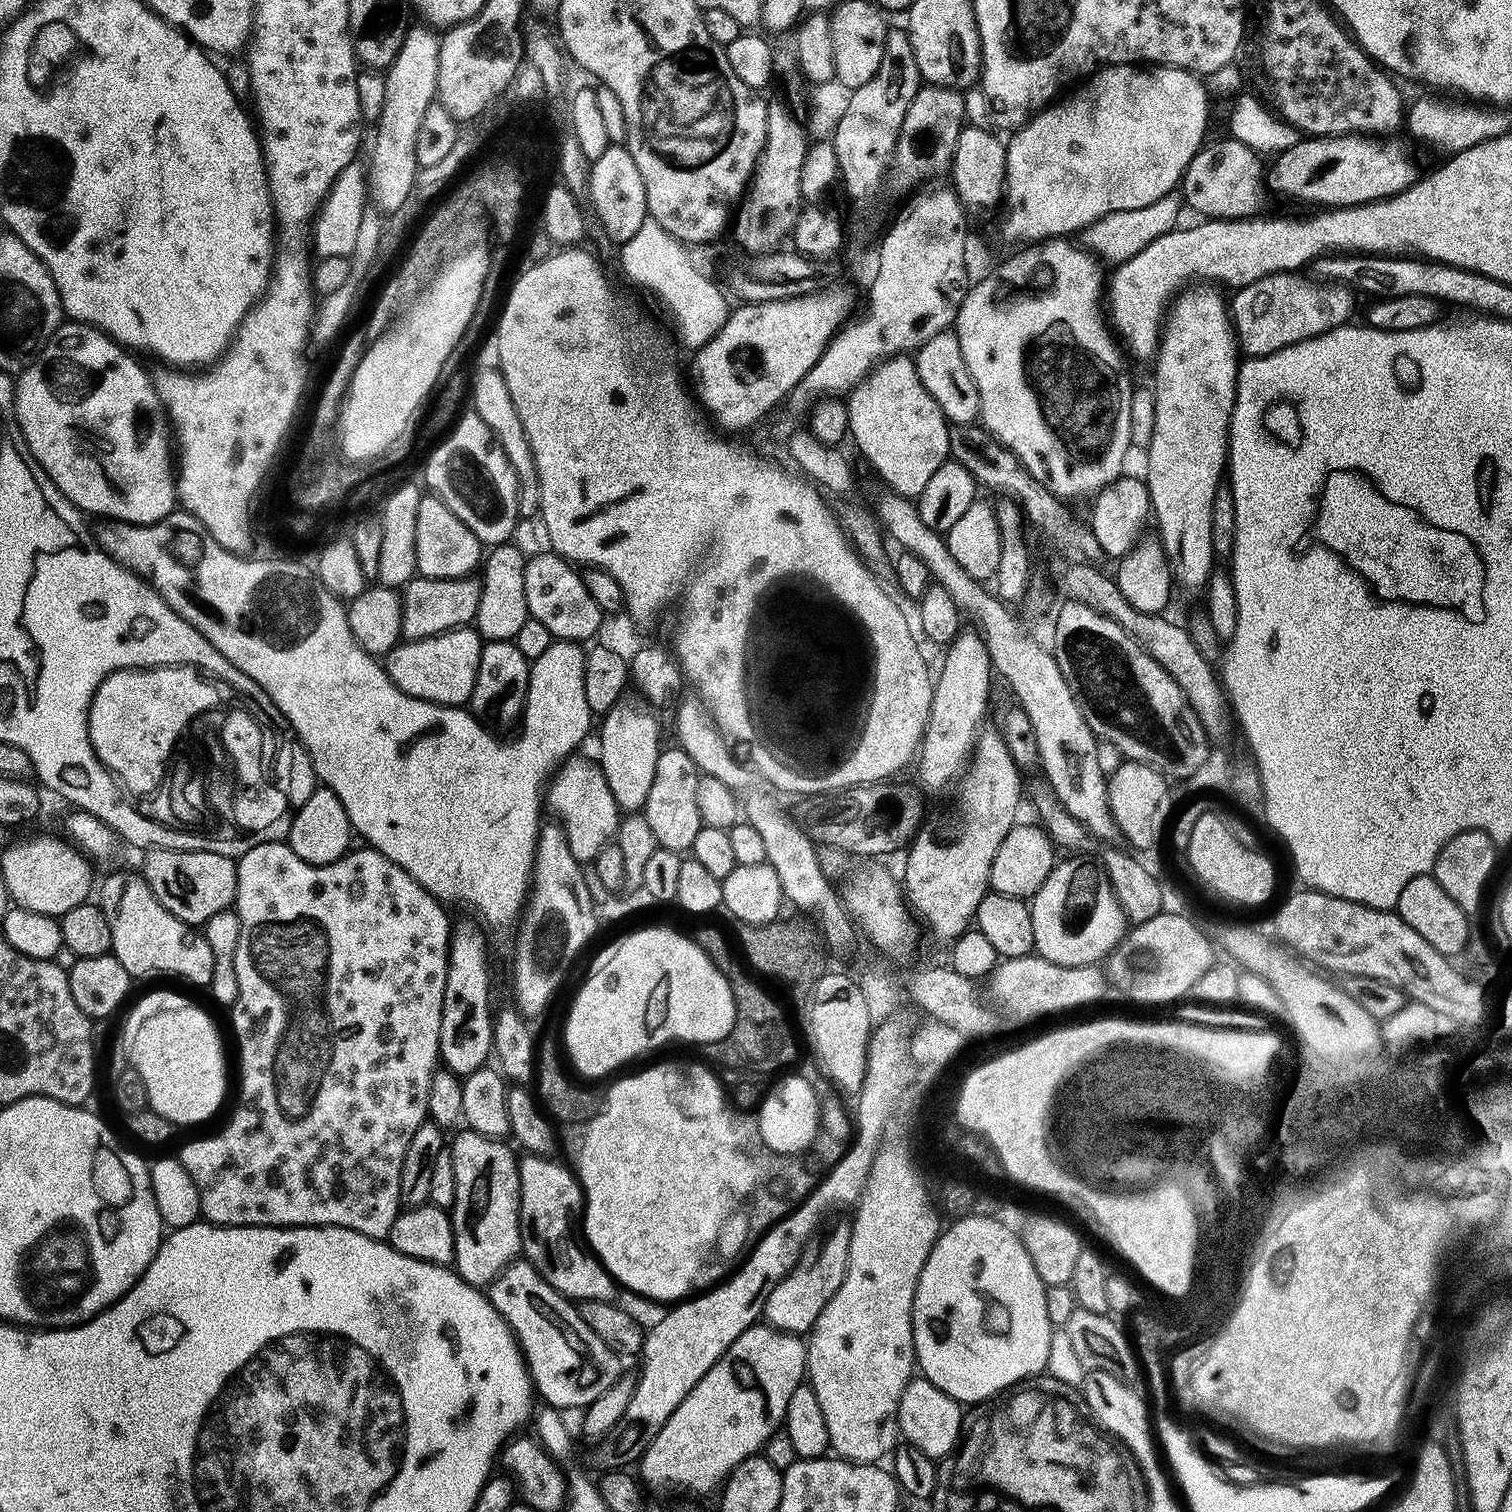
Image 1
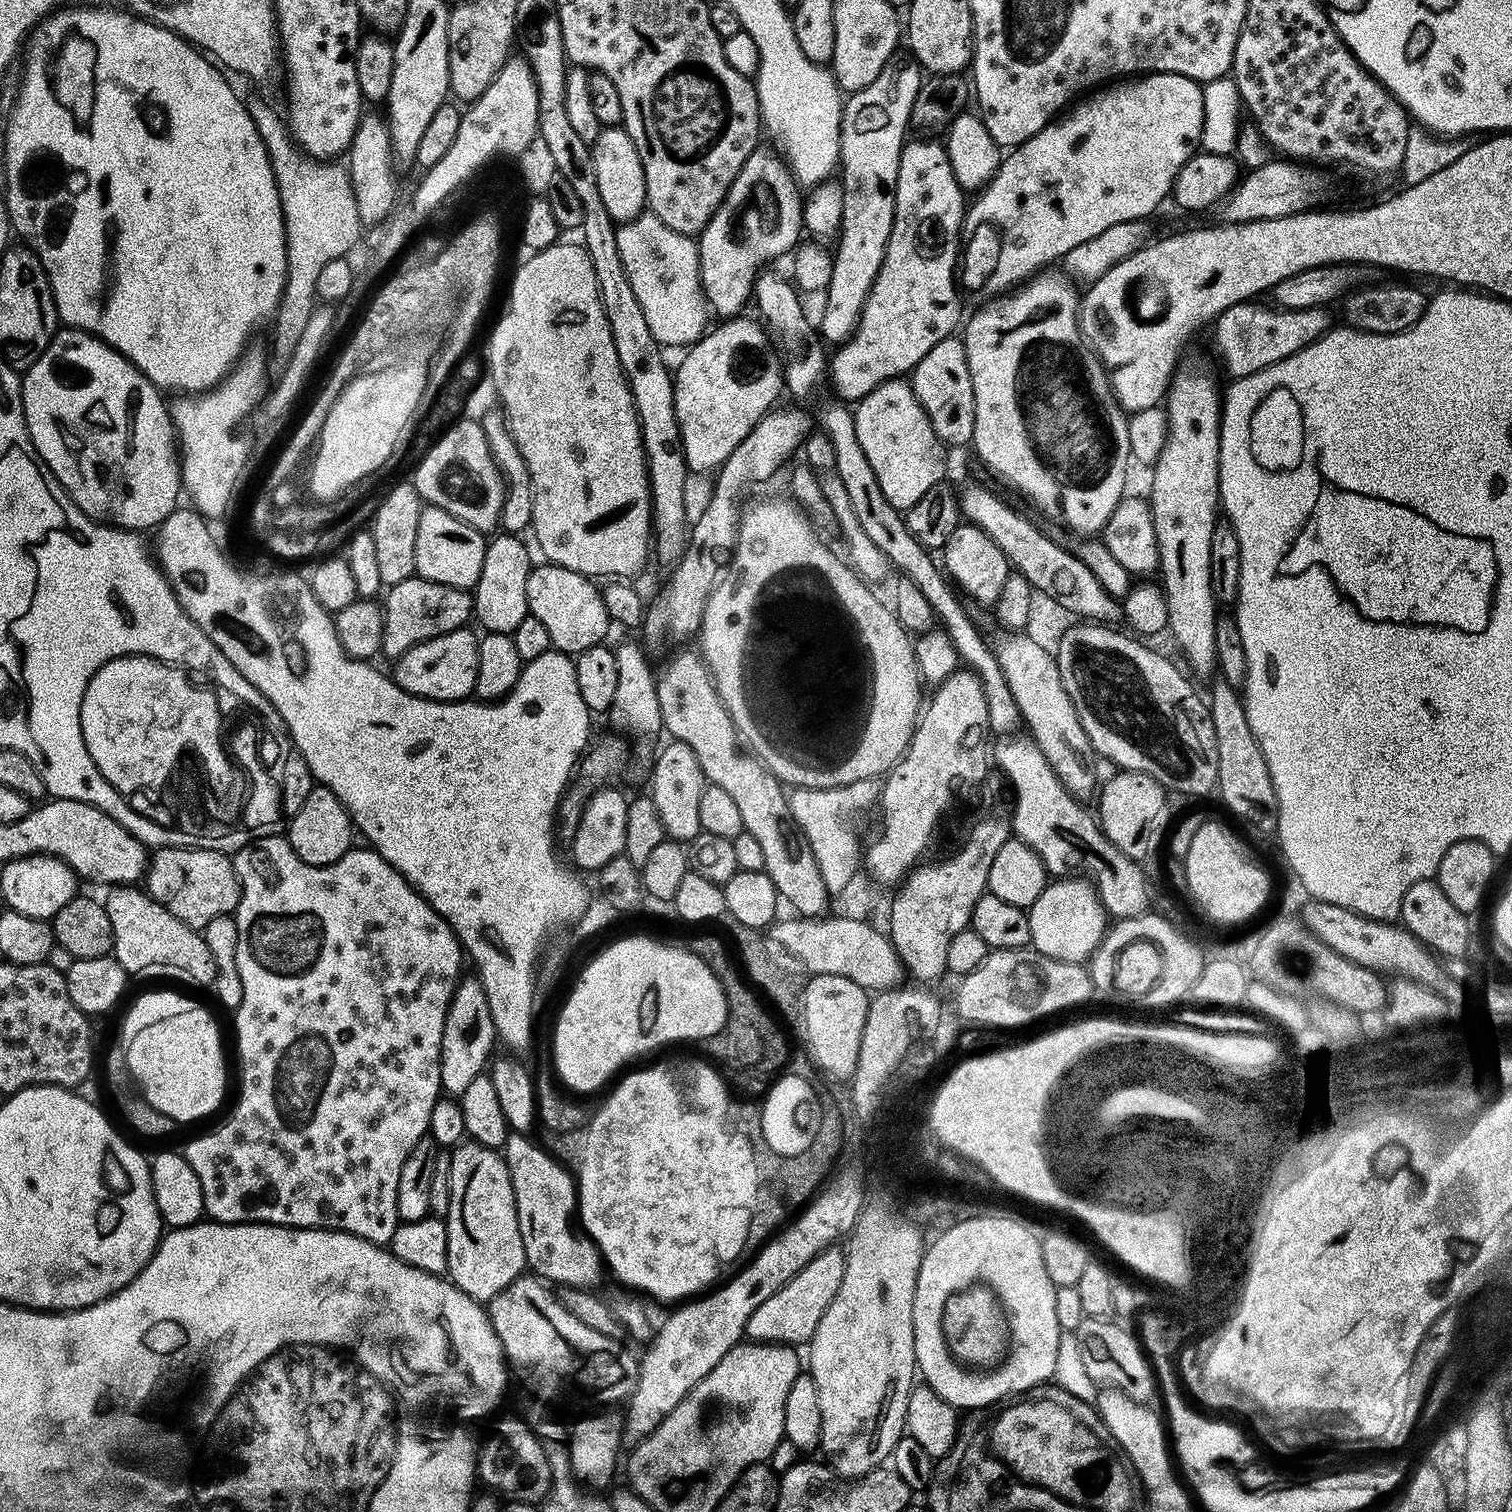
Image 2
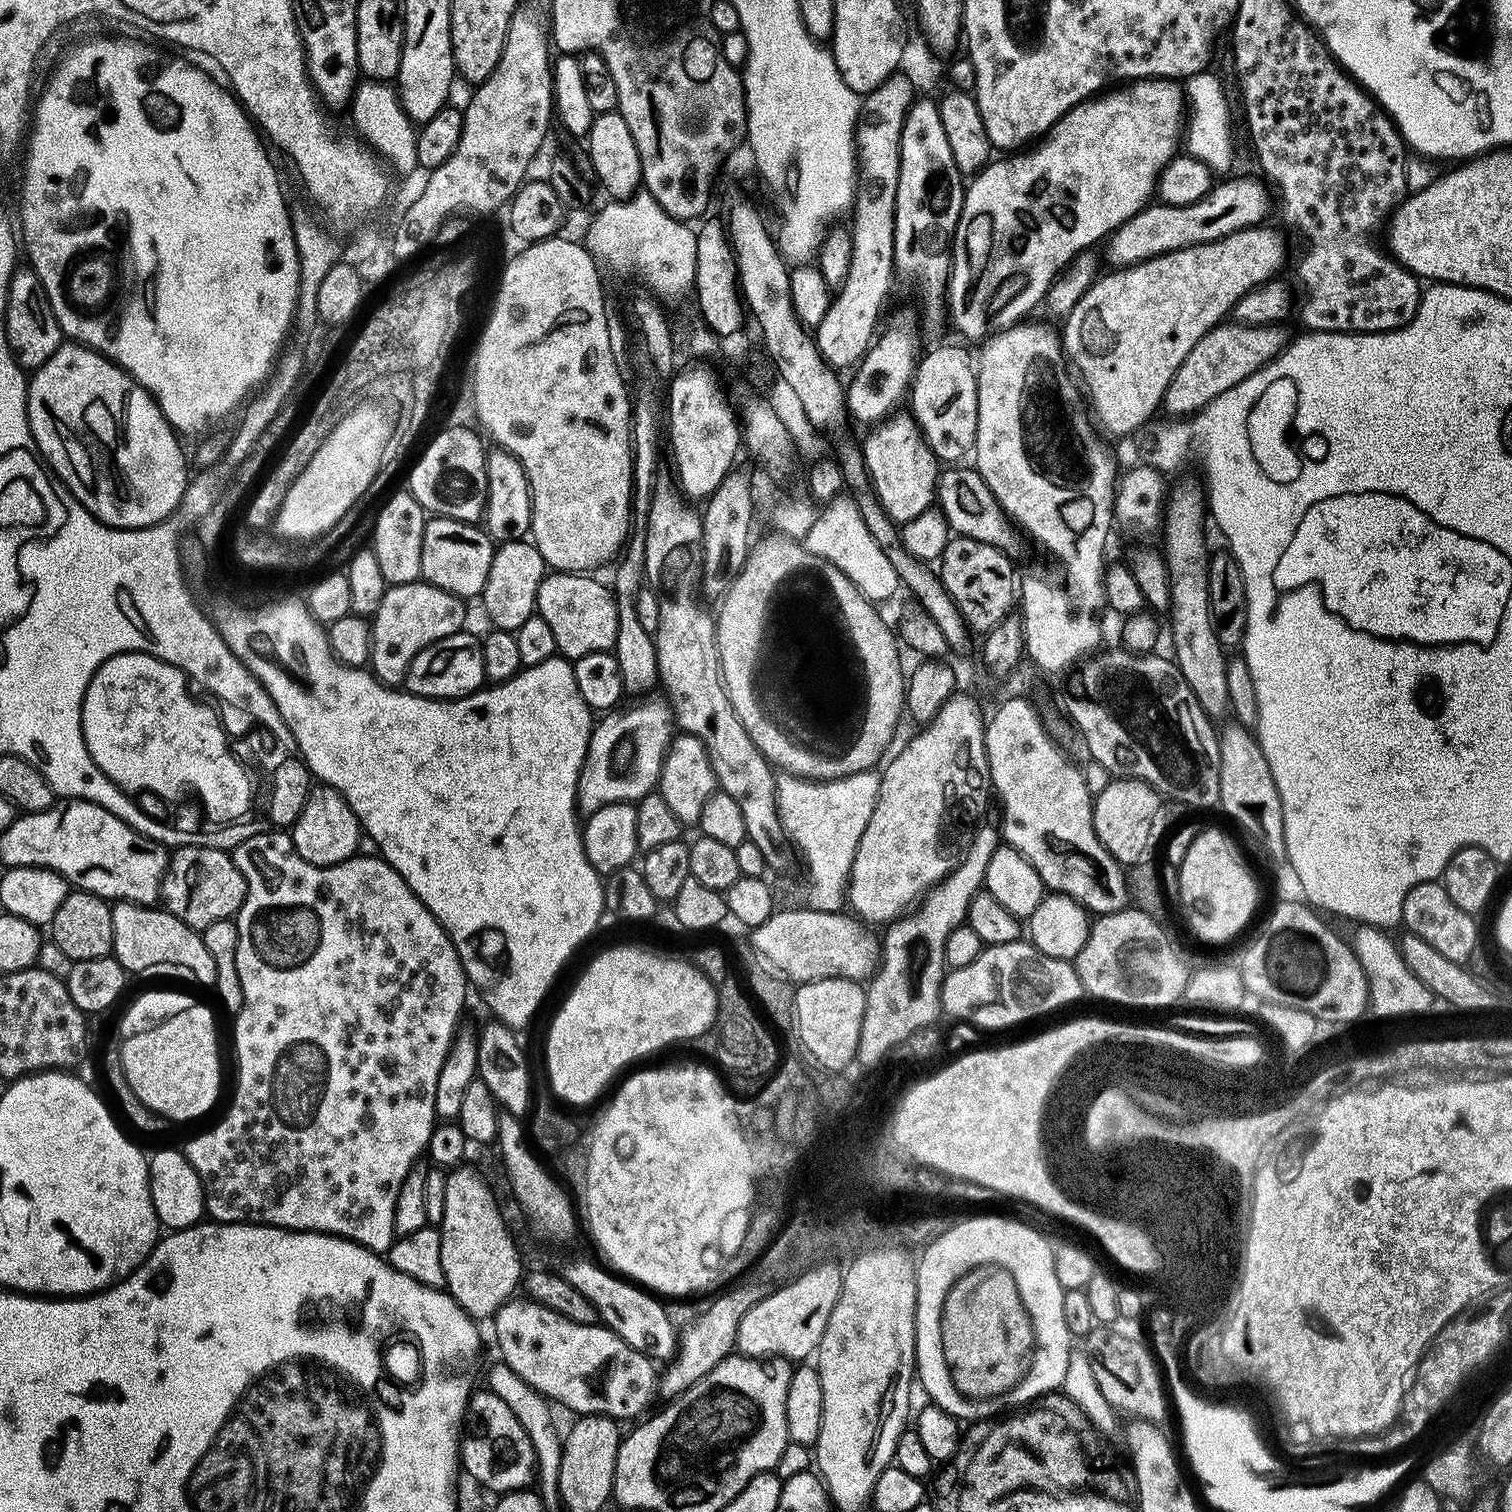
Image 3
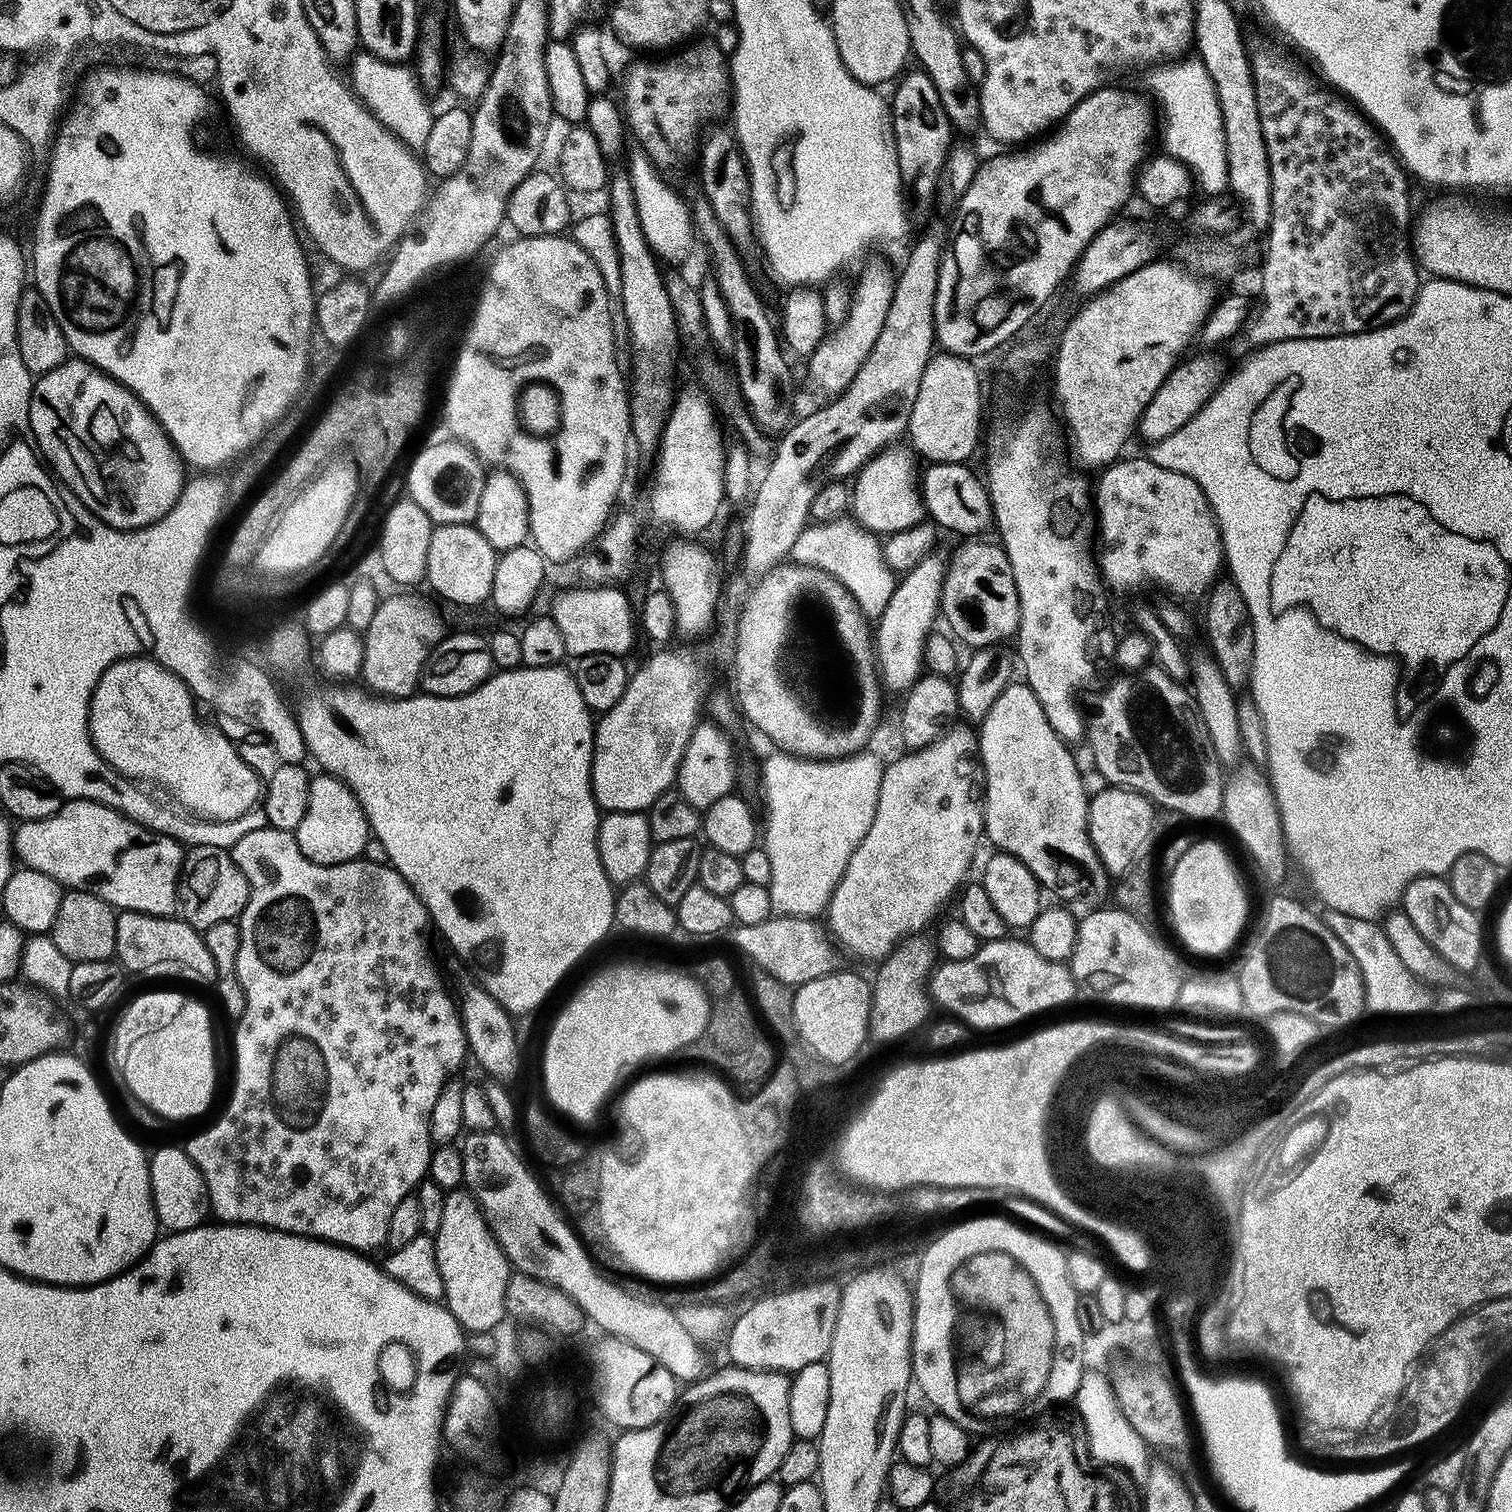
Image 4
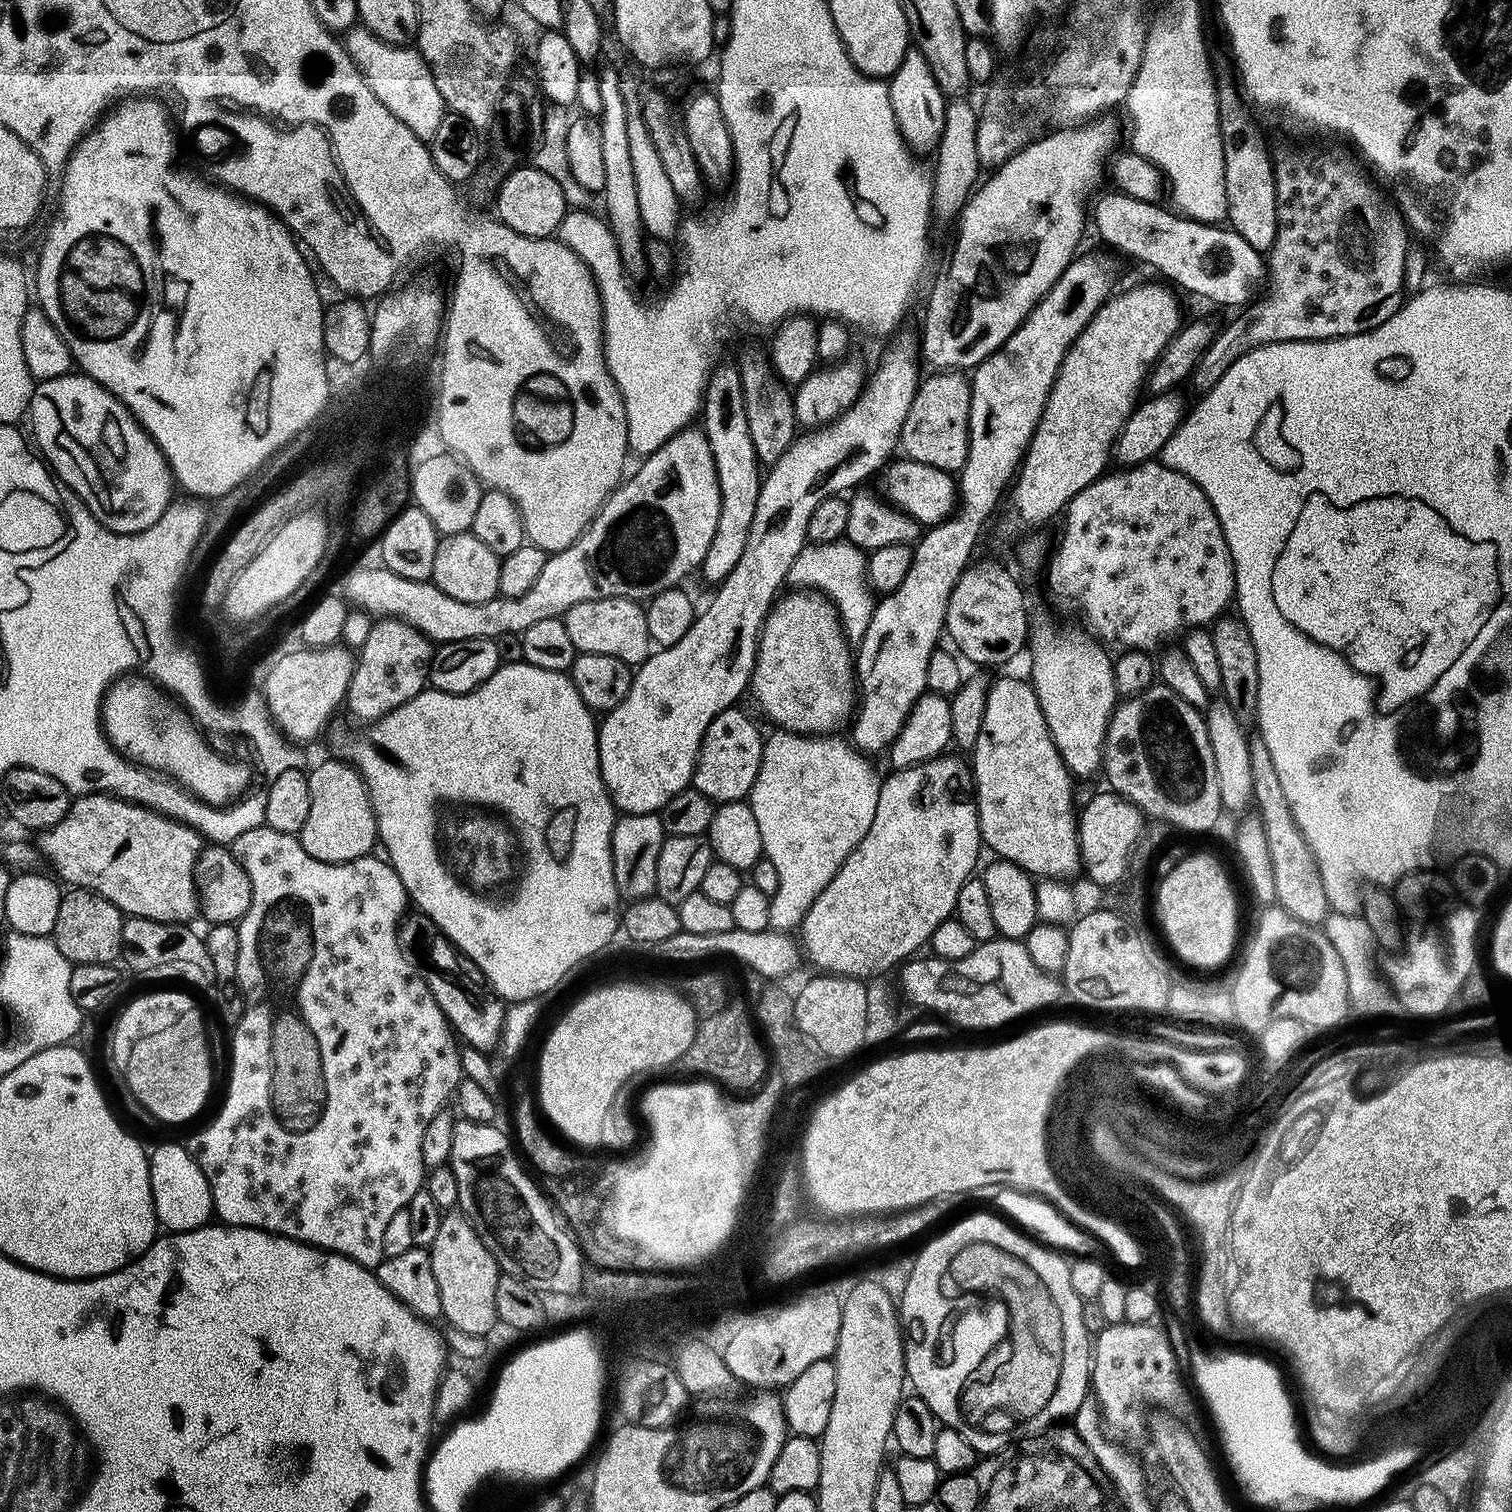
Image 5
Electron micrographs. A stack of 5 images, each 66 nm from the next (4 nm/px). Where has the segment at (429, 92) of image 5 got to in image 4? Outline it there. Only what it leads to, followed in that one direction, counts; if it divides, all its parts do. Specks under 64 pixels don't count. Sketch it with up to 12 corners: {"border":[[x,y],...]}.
{"border":[[360,50],[350,84],[407,148],[434,108],[415,71]]}

